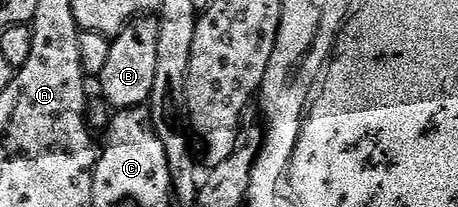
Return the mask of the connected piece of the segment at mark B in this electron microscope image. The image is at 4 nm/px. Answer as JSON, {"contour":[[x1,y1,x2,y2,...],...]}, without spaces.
{"contour":[[137,17,131,19,129,23,125,25,124,28,118,32,117,35,110,42,110,61,106,61,106,69,102,69,102,73,98,77,98,83,100,83,100,91,104,94,104,99,106,102,112,106,112,109,123,109,126,107,143,107,149,101,148,98,153,98,154,92,158,87,158,80,156,79,156,72,158,70,158,41,160,40,160,20,156,17]]}

